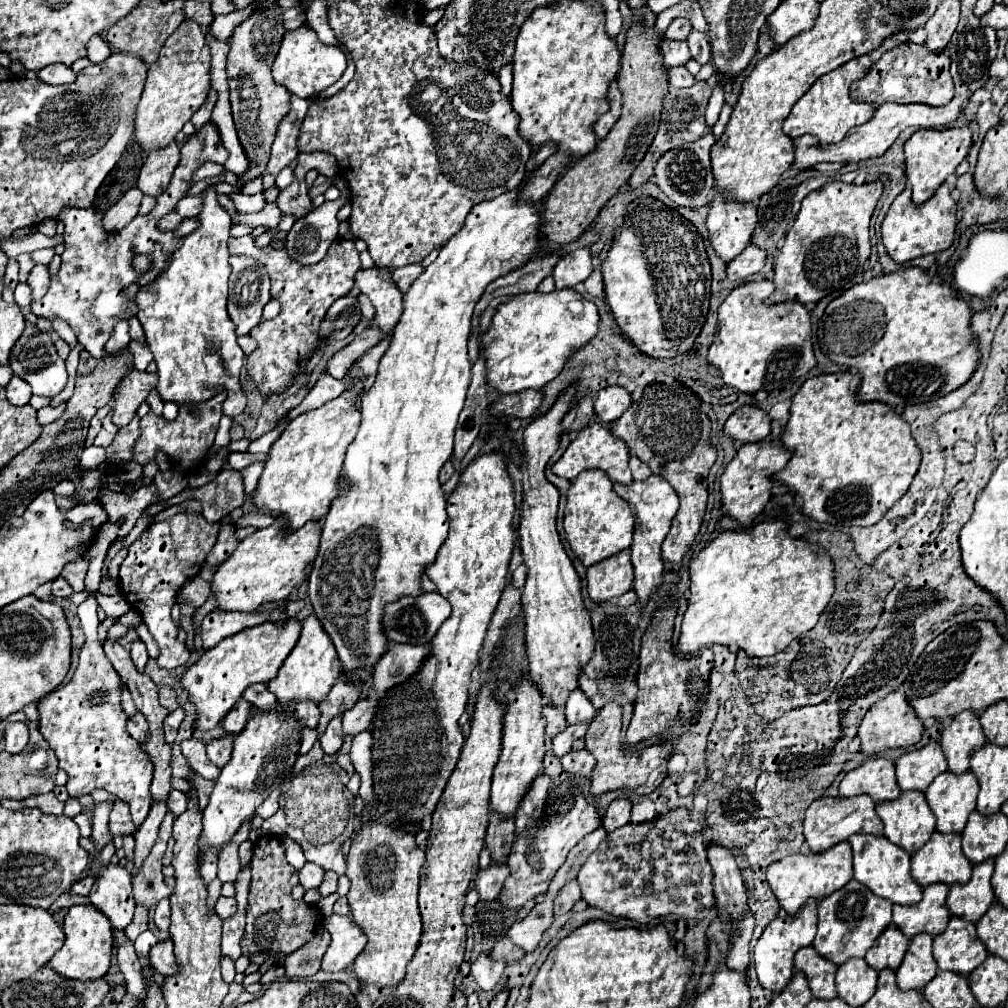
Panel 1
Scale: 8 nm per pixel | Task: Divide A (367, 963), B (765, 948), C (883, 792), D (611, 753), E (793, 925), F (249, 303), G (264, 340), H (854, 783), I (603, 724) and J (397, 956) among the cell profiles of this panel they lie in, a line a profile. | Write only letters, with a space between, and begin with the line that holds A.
A J
B E
C H
D I
F
G

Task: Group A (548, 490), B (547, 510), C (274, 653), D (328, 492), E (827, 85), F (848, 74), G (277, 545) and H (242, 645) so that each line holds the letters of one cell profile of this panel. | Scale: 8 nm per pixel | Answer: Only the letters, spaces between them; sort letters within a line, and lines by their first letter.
A B
C H
D
E F
G

